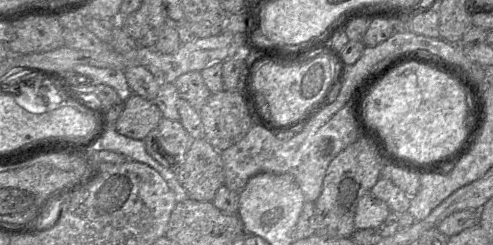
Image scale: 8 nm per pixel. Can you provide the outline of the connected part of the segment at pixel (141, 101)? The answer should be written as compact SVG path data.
M131 94L124 103L125 108L114 124L115 130L126 137L145 140L163 118L159 107L137 94Z

